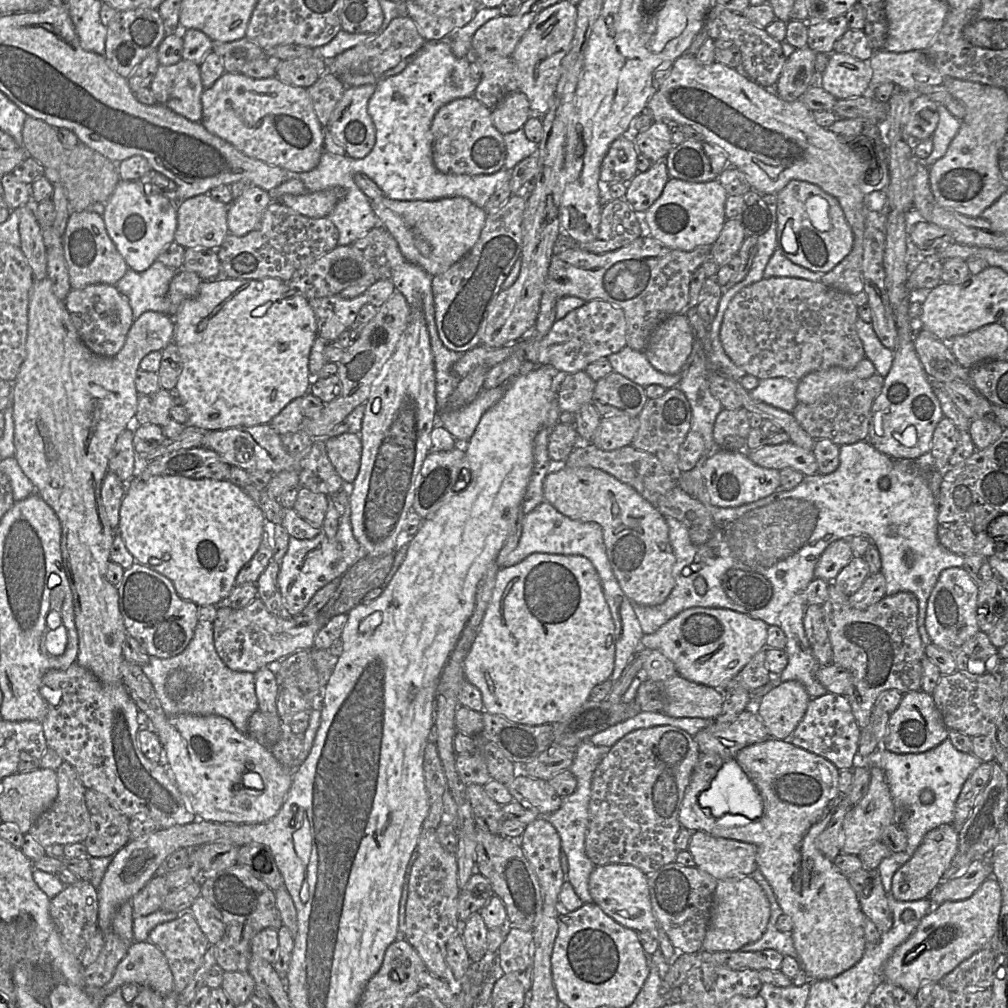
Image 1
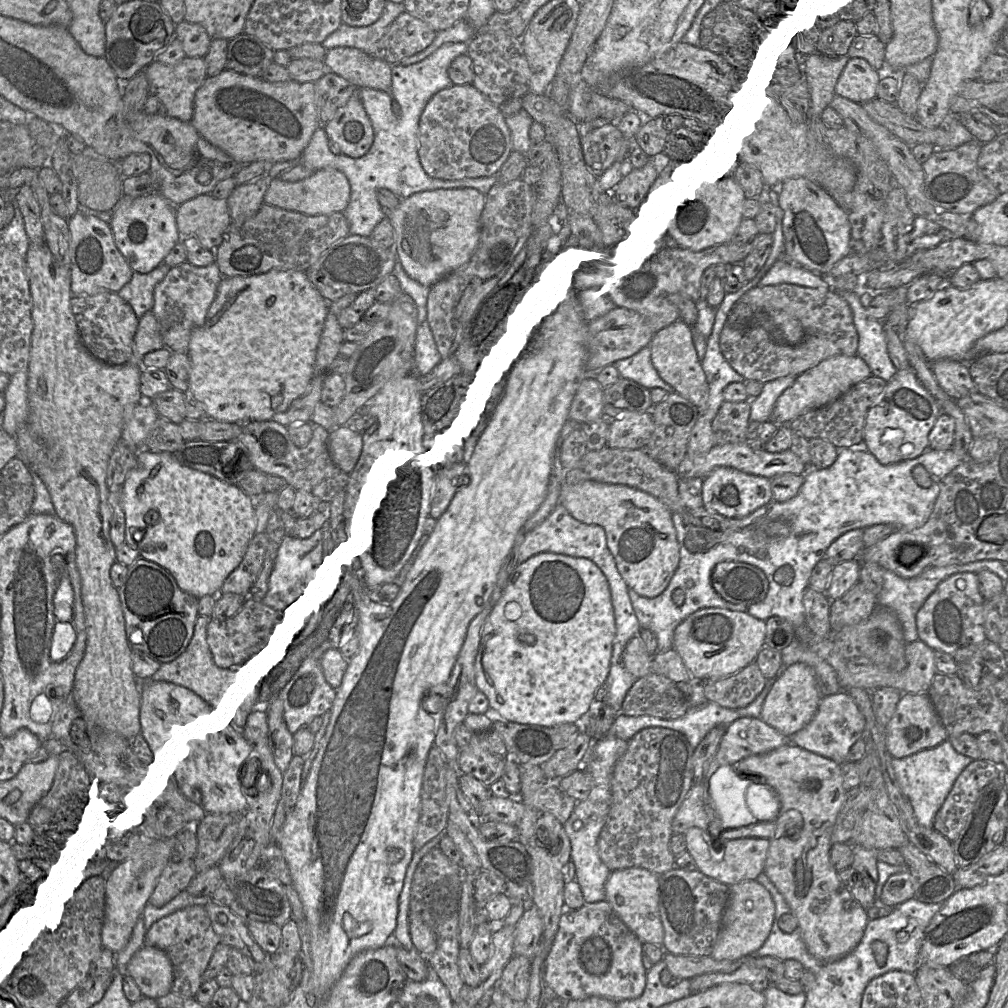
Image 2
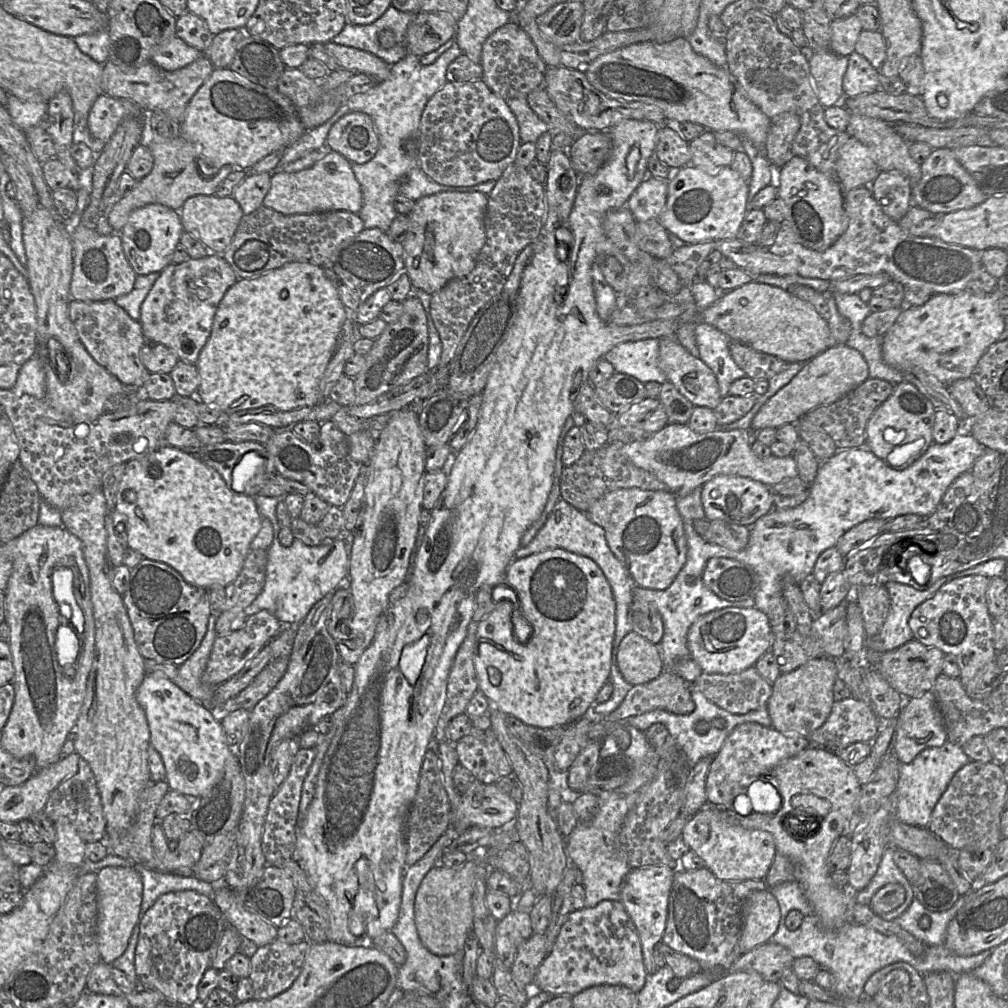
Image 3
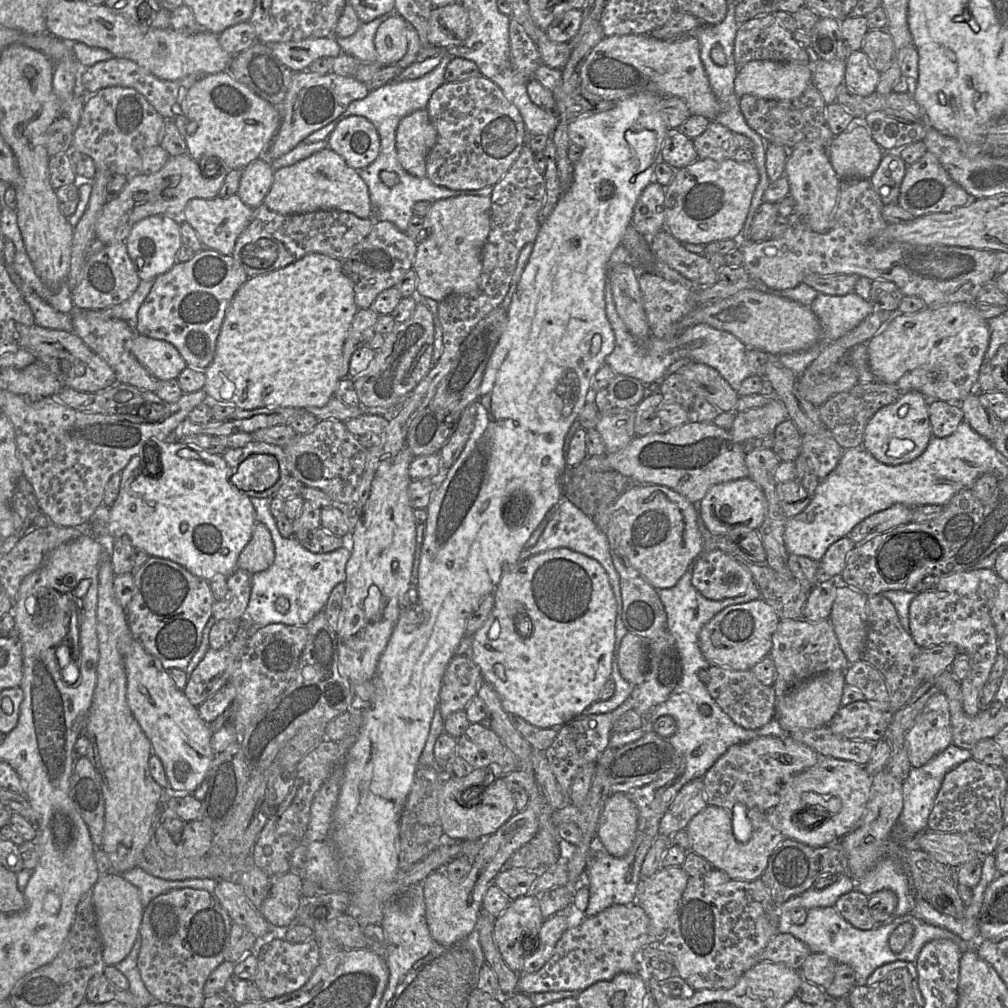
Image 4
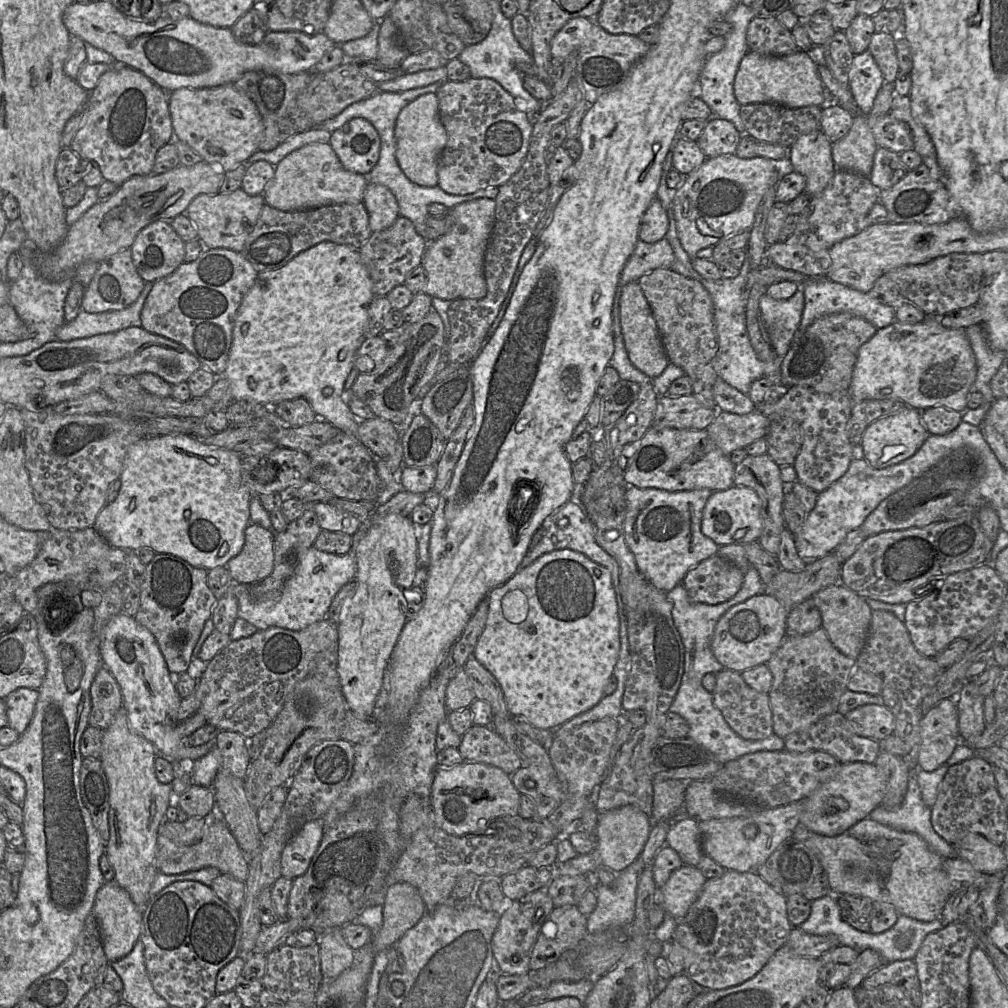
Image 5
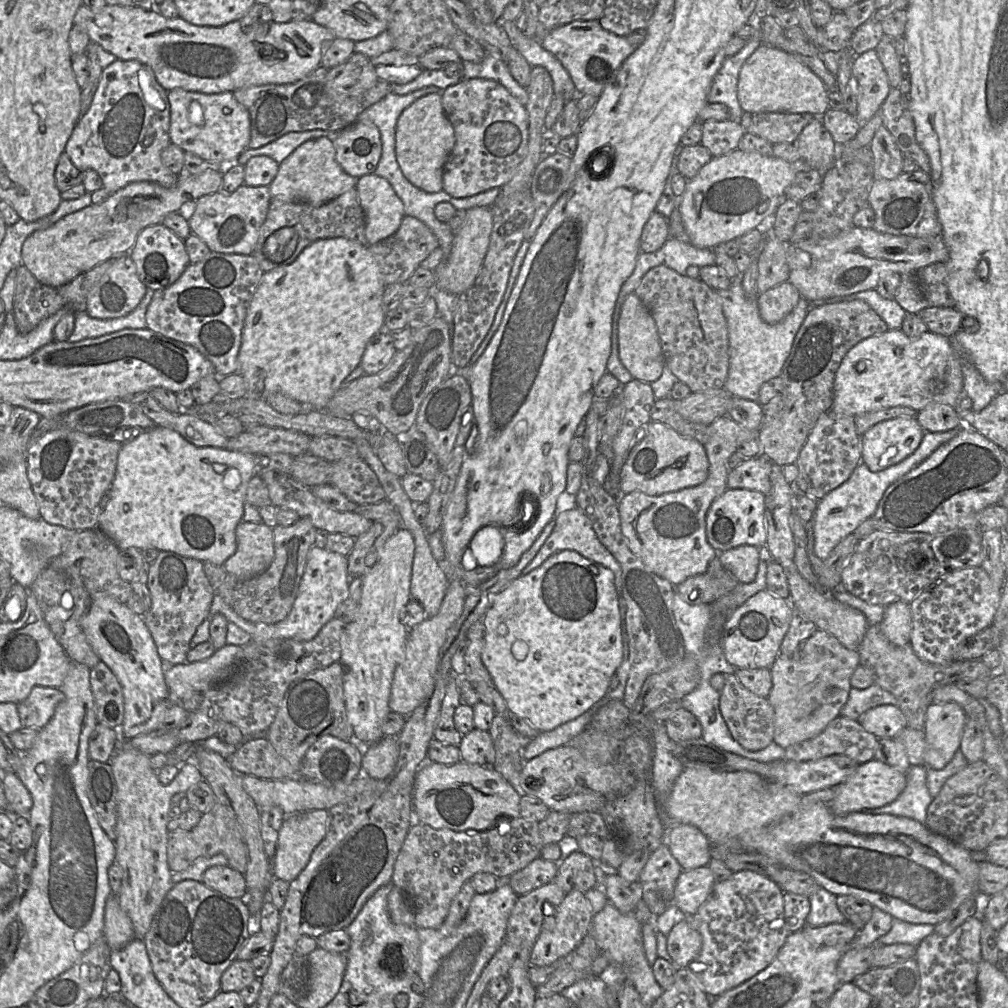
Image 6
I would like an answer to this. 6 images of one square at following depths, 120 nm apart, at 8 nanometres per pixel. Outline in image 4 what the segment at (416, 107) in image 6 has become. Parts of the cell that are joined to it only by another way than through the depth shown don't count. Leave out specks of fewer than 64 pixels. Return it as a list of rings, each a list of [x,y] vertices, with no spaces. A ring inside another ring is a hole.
[[[427,109],[404,117],[396,130],[396,151],[403,169],[417,178],[427,175],[426,158],[437,141]]]

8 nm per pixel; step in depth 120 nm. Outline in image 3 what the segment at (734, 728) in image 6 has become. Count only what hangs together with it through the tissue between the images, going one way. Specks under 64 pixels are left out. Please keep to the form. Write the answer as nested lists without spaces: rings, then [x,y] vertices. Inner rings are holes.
[[[755,666],[731,674],[702,672],[693,683],[708,700],[732,714],[739,715],[766,706],[772,694],[772,683],[765,680]]]

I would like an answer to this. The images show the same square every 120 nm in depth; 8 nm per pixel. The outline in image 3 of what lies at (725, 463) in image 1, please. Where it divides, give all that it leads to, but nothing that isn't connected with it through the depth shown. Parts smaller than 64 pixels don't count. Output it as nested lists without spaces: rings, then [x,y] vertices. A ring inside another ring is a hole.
[[[717,475],[701,487],[701,502],[705,518],[724,520],[743,526],[751,526],[774,508],[769,486],[738,475]]]

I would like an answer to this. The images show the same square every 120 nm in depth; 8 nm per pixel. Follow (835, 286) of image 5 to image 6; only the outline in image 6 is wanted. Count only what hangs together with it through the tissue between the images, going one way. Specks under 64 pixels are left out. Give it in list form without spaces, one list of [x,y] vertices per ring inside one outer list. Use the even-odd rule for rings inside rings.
[[[876,289],[865,290],[840,300],[865,301],[886,323],[888,330],[900,329],[907,312],[893,299],[883,298]]]

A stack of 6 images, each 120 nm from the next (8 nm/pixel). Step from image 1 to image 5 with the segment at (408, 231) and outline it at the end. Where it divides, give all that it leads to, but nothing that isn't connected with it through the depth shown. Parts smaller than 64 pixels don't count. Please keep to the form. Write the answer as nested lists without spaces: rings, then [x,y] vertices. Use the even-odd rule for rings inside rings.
[[[478,198],[463,202],[451,210],[453,226],[443,236],[428,242],[422,259],[426,271],[423,292],[446,301],[482,299],[487,293],[484,257],[495,224],[495,200]]]

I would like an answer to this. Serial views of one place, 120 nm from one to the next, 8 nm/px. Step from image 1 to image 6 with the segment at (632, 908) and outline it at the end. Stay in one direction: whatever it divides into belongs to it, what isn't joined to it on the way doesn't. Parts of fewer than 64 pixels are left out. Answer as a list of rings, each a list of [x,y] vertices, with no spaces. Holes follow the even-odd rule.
[[[706,866],[682,870],[675,886],[674,905],[686,915],[693,915],[709,896],[715,877]]]

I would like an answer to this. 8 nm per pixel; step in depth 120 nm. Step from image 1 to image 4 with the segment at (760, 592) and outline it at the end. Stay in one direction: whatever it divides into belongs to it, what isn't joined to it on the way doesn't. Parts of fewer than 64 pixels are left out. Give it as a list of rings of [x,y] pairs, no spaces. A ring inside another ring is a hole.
[[[715,549],[702,553],[692,564],[692,584],[709,600],[724,600],[744,594],[751,581],[751,573],[731,556]]]

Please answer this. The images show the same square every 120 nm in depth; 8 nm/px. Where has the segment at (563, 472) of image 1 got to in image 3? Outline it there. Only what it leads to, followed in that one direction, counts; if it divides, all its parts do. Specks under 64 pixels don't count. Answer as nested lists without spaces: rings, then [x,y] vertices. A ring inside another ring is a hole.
[[[625,488],[607,493],[586,512],[605,531],[609,548],[635,586],[665,590],[686,562],[687,540],[676,502],[676,496],[669,491]]]

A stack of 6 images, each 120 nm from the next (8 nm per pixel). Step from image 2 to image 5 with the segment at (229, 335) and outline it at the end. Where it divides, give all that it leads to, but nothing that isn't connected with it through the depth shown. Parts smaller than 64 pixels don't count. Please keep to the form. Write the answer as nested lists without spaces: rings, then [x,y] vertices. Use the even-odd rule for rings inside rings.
[[[321,242],[304,250],[287,262],[284,266],[264,272],[259,272],[256,282],[244,296],[237,311],[232,335],[232,344],[229,351],[228,363],[223,375],[230,385],[231,395],[235,401],[251,401],[265,406],[274,406],[281,401],[293,400],[296,398],[305,399],[319,419],[327,421],[338,430],[358,438],[359,420],[352,414],[347,400],[348,391],[345,391],[345,381],[353,368],[355,354],[365,340],[364,333],[368,323],[368,309],[373,301],[371,280],[361,260],[359,249],[351,249],[347,246],[333,242]]]

